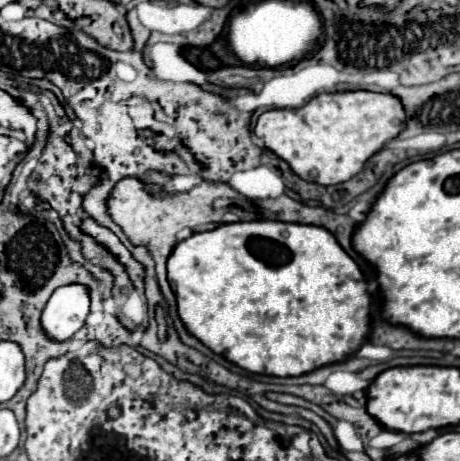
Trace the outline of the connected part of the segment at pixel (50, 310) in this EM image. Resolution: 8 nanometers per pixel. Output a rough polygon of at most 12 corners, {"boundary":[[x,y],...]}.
{"boundary":[[84,284],[54,290],[42,310],[52,340],[68,340],[90,312]]}

